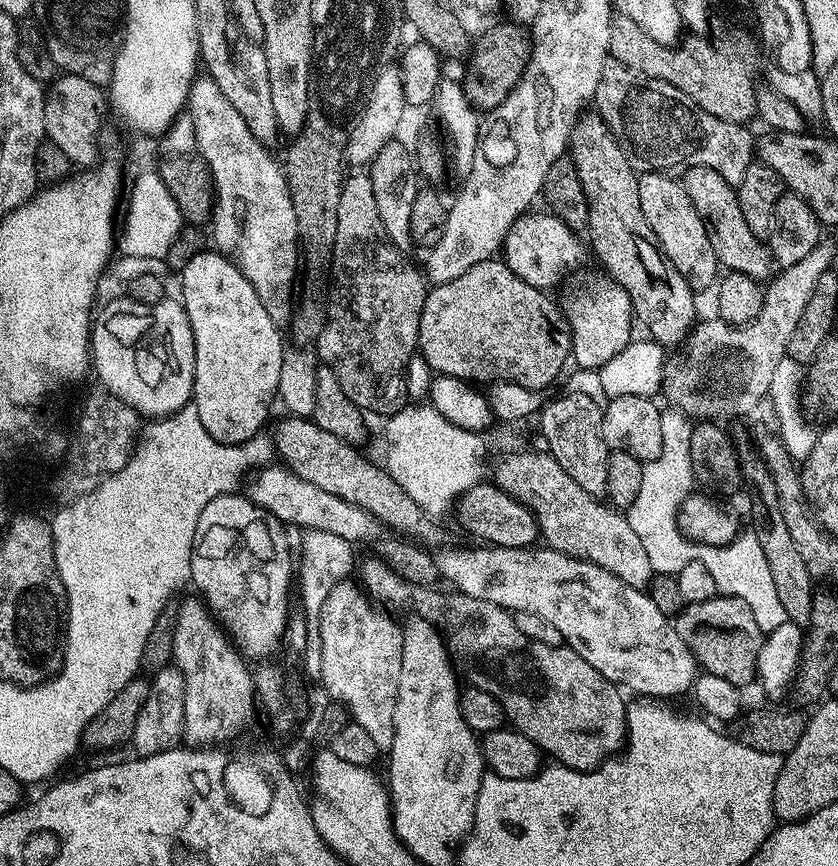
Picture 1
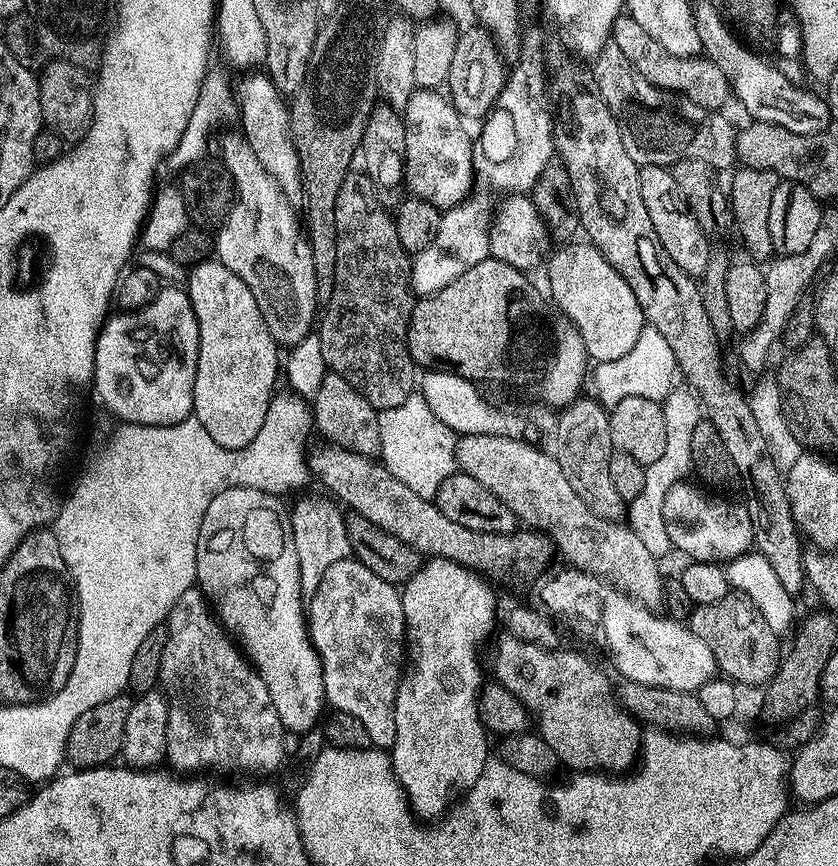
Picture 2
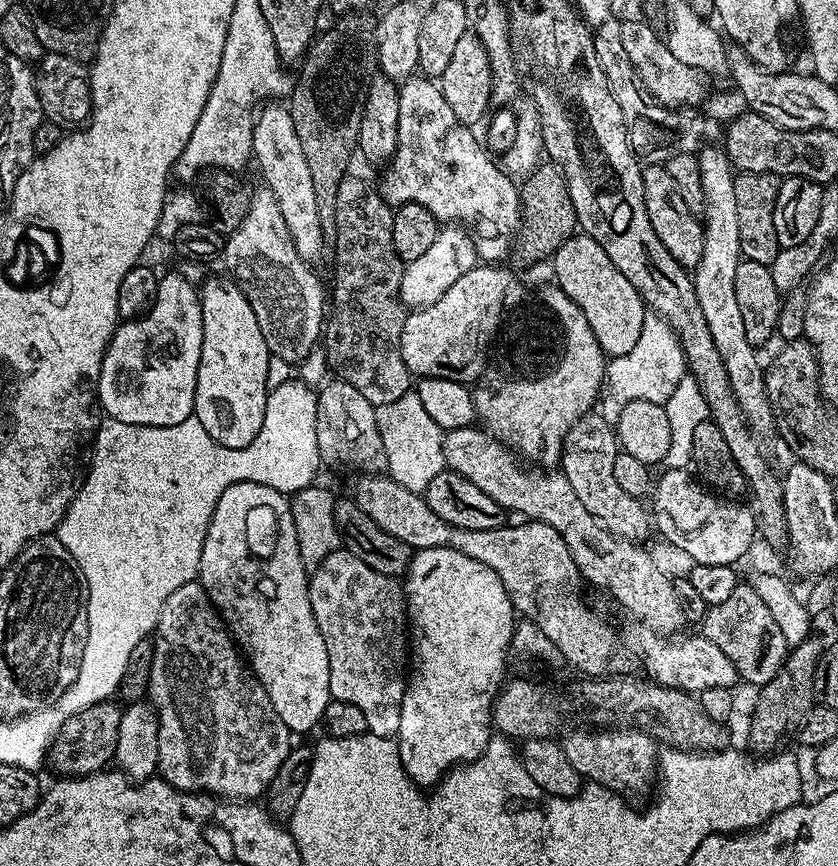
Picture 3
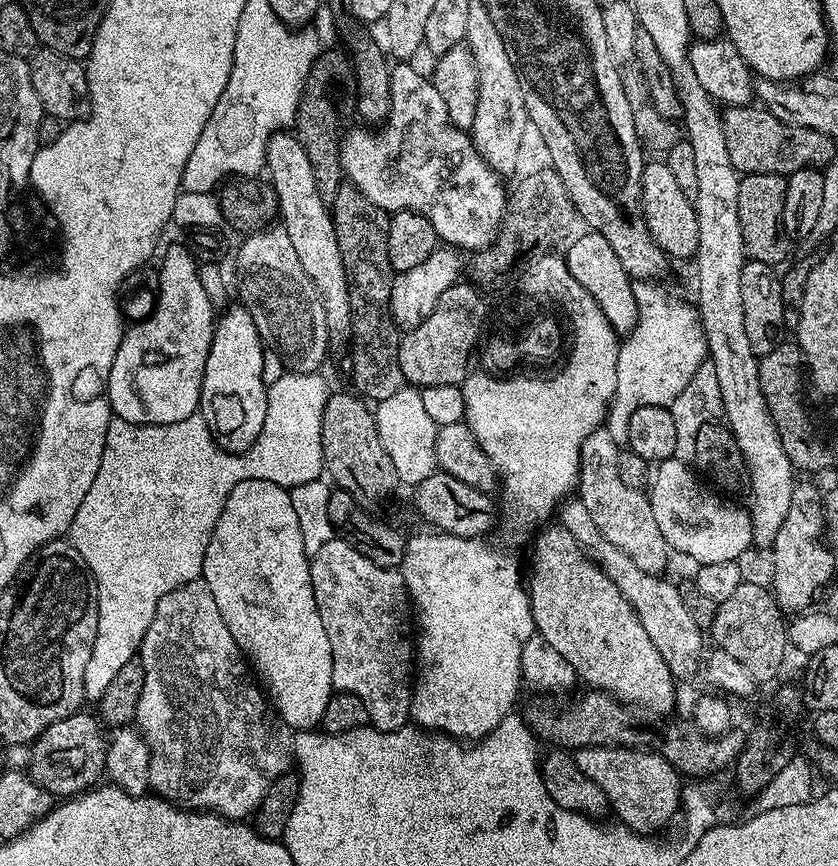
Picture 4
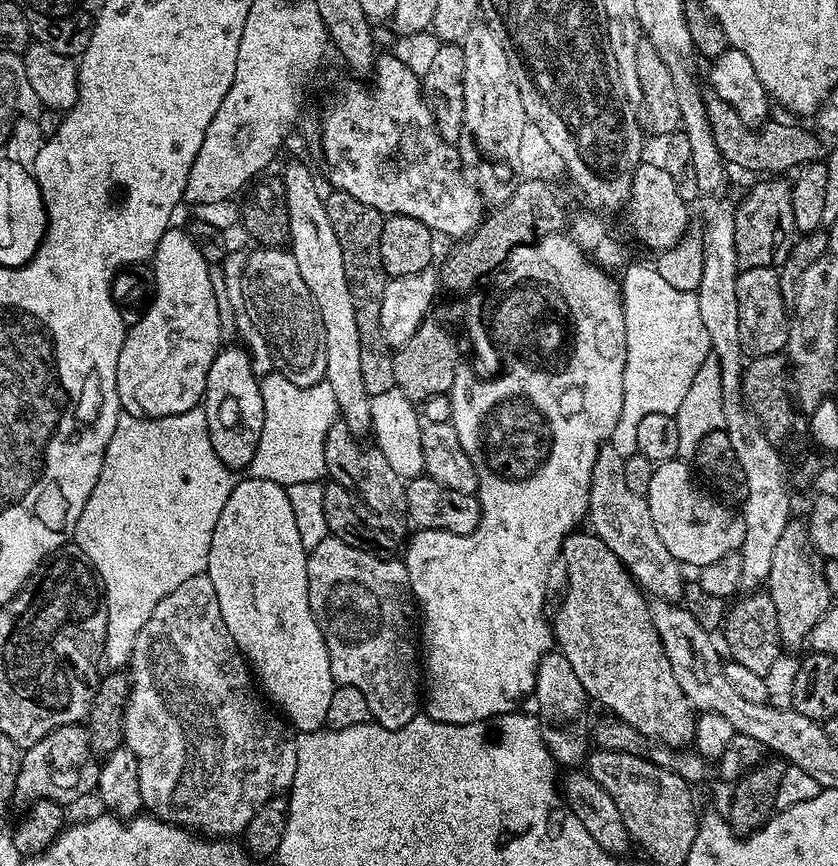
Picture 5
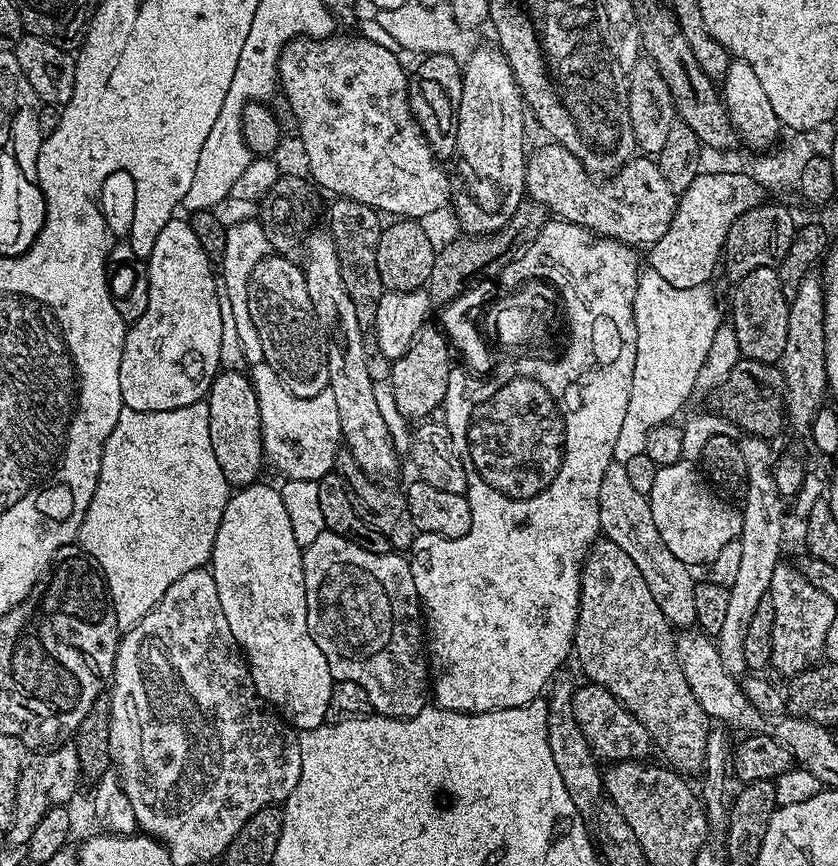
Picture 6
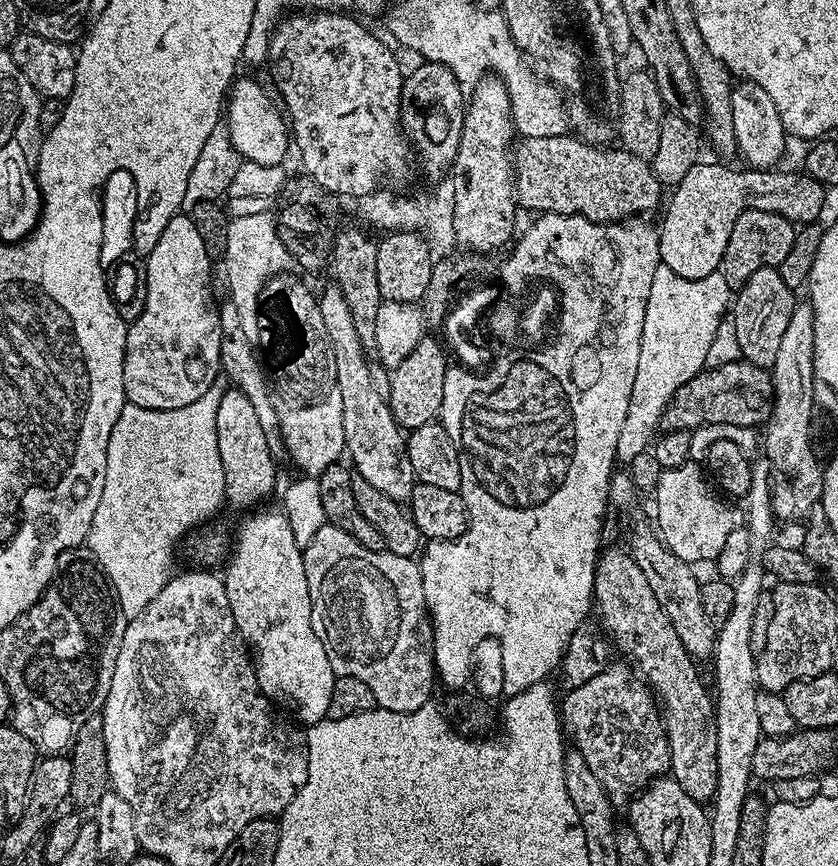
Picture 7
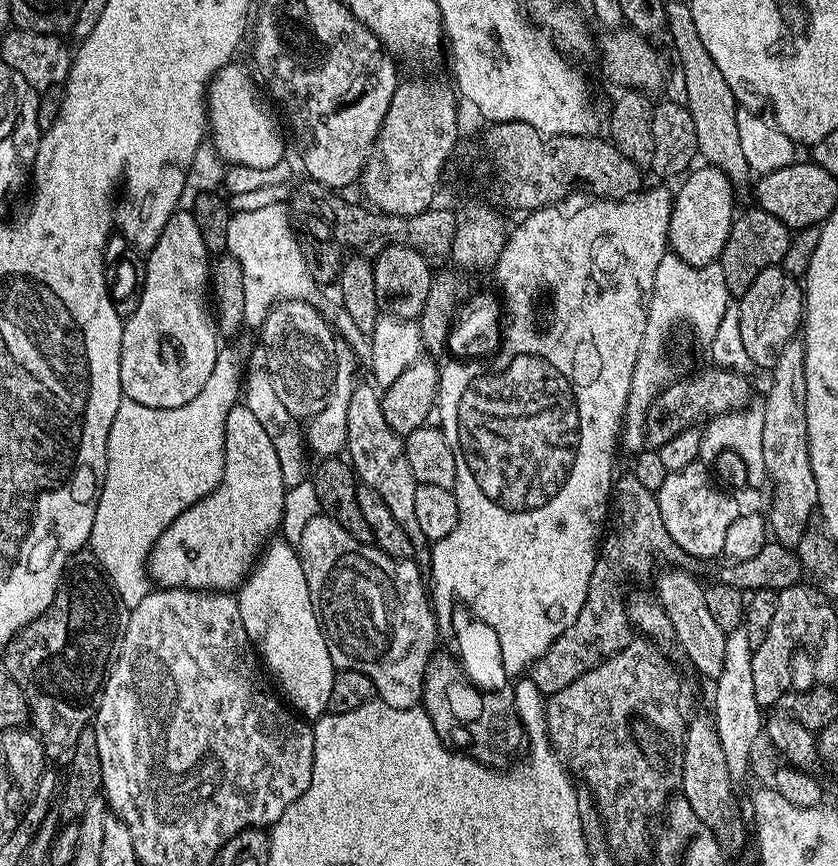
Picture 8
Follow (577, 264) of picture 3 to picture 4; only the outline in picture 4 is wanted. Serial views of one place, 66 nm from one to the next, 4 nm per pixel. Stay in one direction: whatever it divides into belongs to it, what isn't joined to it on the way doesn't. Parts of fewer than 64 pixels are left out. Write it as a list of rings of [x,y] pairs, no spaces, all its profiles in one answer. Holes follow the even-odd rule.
[[[587,231],[586,235],[569,246],[567,254],[564,254],[564,261],[571,276],[587,290],[612,328],[622,336],[631,332],[637,324],[637,299],[633,294],[633,281],[611,249],[610,242],[600,232]]]

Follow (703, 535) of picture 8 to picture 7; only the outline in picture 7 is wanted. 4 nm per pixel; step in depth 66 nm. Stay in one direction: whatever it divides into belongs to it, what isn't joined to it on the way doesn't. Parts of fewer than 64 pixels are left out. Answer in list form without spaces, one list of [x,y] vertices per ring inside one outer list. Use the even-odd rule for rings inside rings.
[[[696,462],[663,469],[654,490],[655,496],[655,527],[660,539],[673,554],[693,566],[699,566],[703,560],[714,562],[718,554],[722,554],[727,536],[745,523],[745,513],[740,508],[736,509],[732,505],[735,503],[729,502],[713,487],[701,465]]]

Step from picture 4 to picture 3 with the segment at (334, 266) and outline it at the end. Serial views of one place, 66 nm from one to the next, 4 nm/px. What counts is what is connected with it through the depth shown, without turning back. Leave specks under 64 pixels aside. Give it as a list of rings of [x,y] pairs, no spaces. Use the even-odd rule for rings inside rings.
[[[272,102],[264,107],[259,109],[252,131],[254,164],[260,167],[268,183],[267,191],[276,197],[296,248],[305,258],[313,258],[324,248],[324,228],[320,225],[319,216],[322,204],[316,198],[314,178],[310,178],[310,166],[306,162],[306,154],[302,152],[302,142],[298,139],[291,111],[285,105],[283,108],[280,102]]]

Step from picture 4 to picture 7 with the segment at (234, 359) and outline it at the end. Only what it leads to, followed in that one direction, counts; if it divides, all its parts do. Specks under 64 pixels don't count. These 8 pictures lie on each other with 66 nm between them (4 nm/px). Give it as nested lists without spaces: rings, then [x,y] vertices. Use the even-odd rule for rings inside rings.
[[[229,387],[224,392],[222,402],[218,402],[218,418],[214,422],[218,434],[218,454],[222,465],[222,492],[236,508],[255,509],[259,500],[264,500],[276,488],[276,460],[277,457],[267,445],[265,432],[261,429],[257,415],[254,414],[253,404],[250,403],[246,394],[240,392],[238,387]]]

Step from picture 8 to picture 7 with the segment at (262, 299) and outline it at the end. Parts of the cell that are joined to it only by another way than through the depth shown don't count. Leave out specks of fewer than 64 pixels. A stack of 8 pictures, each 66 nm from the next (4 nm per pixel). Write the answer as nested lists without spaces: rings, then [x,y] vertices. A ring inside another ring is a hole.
[[[263,212],[262,214],[246,214],[233,216],[228,222],[226,234],[226,254],[222,261],[224,276],[228,279],[227,299],[232,300],[238,310],[239,321],[243,333],[253,345],[260,344],[260,291],[265,282],[272,276],[278,276],[289,271],[288,264],[293,263],[292,253],[282,242],[278,220],[275,215]]]

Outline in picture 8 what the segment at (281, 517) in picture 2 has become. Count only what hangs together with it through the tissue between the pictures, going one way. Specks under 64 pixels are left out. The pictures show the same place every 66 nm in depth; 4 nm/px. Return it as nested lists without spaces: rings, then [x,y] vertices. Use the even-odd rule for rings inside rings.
[[[283,538],[269,540],[235,597],[242,614],[242,626],[246,626],[246,634],[263,667],[270,676],[272,671],[273,681],[280,683],[283,699],[301,717],[323,717],[328,712],[330,689],[334,687],[338,669],[332,665],[328,637],[320,627],[320,618],[312,604],[299,551]]]

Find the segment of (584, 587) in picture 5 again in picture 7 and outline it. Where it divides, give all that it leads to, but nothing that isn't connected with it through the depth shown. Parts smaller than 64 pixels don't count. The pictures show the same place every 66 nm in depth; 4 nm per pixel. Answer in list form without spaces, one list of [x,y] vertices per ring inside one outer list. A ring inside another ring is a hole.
[[[623,547],[607,548],[599,553],[592,587],[594,608],[600,611],[603,631],[615,647],[617,644],[632,655],[635,671],[652,689],[662,709],[672,779],[680,783],[690,798],[711,801],[718,786],[718,730],[713,693],[709,685],[707,688],[700,681],[697,661],[682,646],[678,630],[666,618],[666,610],[658,606],[658,598],[654,598],[654,590],[650,590],[650,582],[646,582],[646,574],[634,562],[632,553]]]

